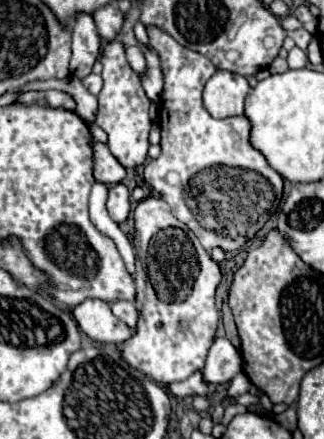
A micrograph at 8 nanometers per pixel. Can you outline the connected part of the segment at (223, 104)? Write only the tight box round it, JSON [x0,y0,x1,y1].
[203,71,249,119]

